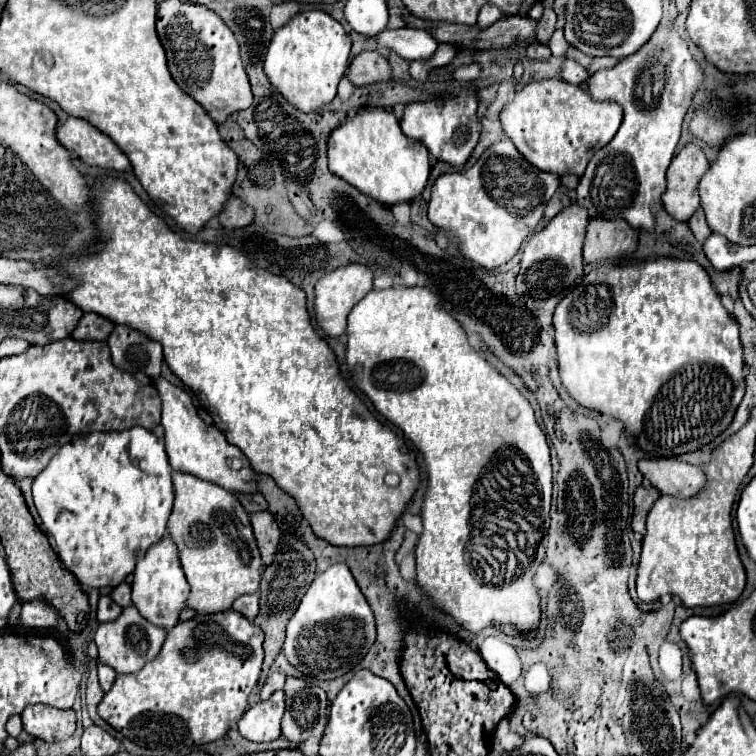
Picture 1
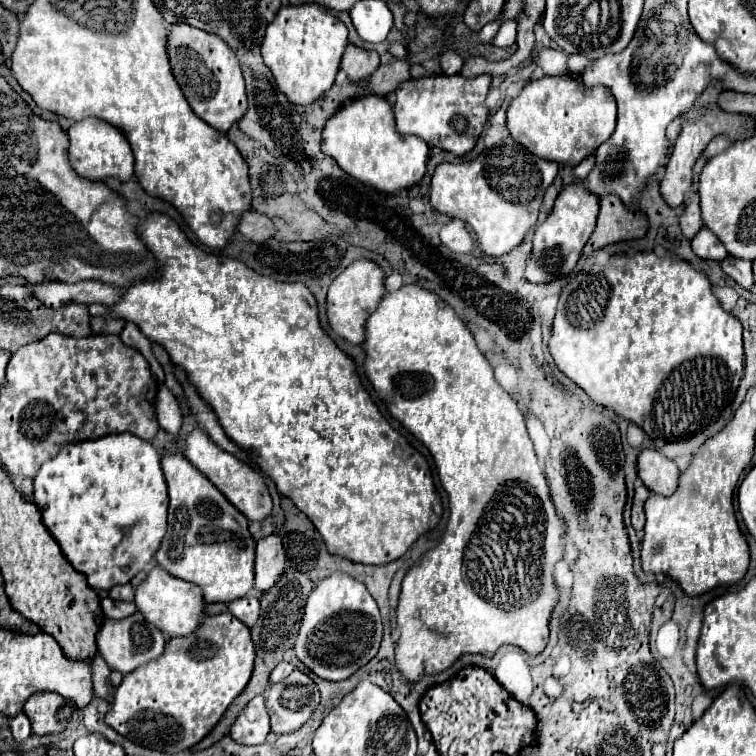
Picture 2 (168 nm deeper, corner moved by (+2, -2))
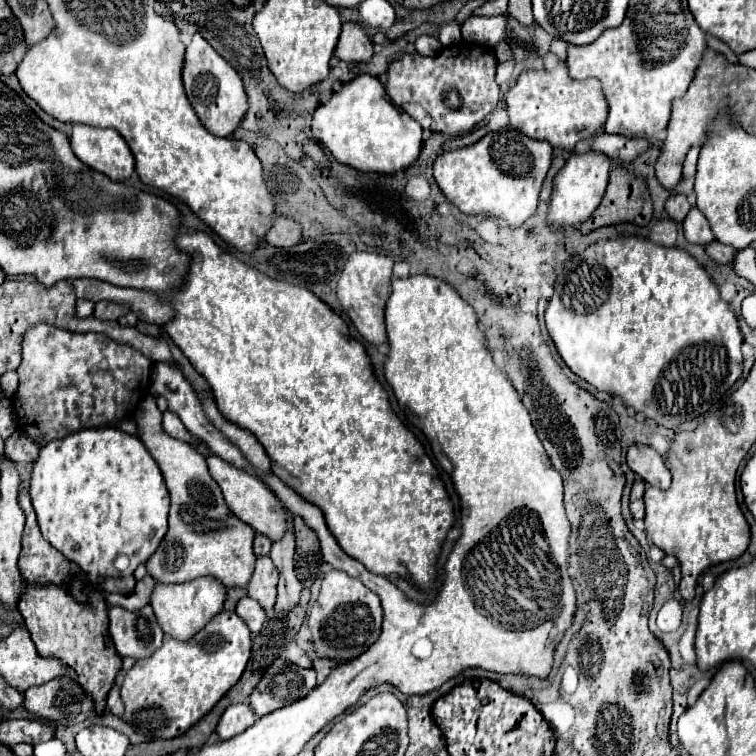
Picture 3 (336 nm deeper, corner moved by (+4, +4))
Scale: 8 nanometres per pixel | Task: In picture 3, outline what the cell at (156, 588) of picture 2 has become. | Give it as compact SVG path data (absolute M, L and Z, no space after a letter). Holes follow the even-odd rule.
M198 577L194 581L188 583L180 583L180 585L162 585L156 583L154 595L150 599L150 605L154 607L158 625L162 627L162 631L178 641L188 641L192 639L202 627L206 627L206 623L218 615L224 607L224 599L226 599L226 587L212 577Z

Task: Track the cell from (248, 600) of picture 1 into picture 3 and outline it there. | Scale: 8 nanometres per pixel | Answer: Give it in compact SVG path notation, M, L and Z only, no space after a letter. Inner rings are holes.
M242 597L236 605L236 613L244 619L244 623L250 627L250 631L254 635L258 635L262 631L262 625L266 621L266 613L262 611L262 607L254 599Z

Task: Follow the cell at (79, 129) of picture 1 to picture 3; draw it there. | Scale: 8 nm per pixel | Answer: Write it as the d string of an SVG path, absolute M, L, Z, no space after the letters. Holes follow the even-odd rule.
M74 125L70 145L82 163L112 181L126 181L134 173L134 155L114 129Z

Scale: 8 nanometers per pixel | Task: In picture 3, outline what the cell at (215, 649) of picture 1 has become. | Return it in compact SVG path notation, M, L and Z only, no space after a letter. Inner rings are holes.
M234 611L218 613L186 643L166 637L152 657L136 661L124 675L120 693L126 705L126 723L150 737L172 739L182 735L240 679L250 653L250 629Z

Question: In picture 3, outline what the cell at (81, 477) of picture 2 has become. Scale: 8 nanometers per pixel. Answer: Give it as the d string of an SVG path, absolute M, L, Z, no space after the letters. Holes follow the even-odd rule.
M114 427L80 429L64 439L46 443L32 469L30 497L44 539L62 551L66 559L80 565L92 579L132 575L134 569L140 563L146 563L146 559L158 549L168 531L170 495L156 461L138 437ZM118 555L126 555L130 559L128 569L114 569L114 559Z

